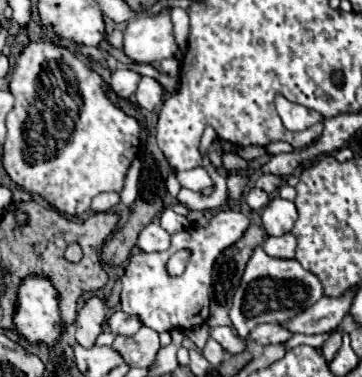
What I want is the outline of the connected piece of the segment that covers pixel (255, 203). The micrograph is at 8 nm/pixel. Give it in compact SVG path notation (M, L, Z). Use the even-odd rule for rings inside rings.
M252 189L252 191L248 193L248 197L246 197L246 203L248 203L253 210L262 209L269 201L270 198L268 198L268 195L266 195L264 191L260 191L260 189Z

